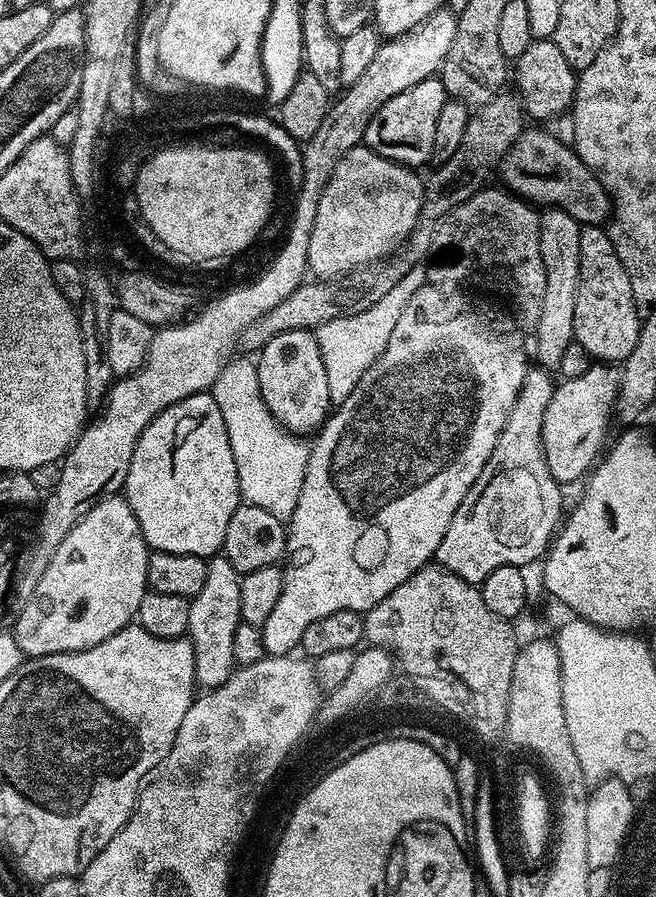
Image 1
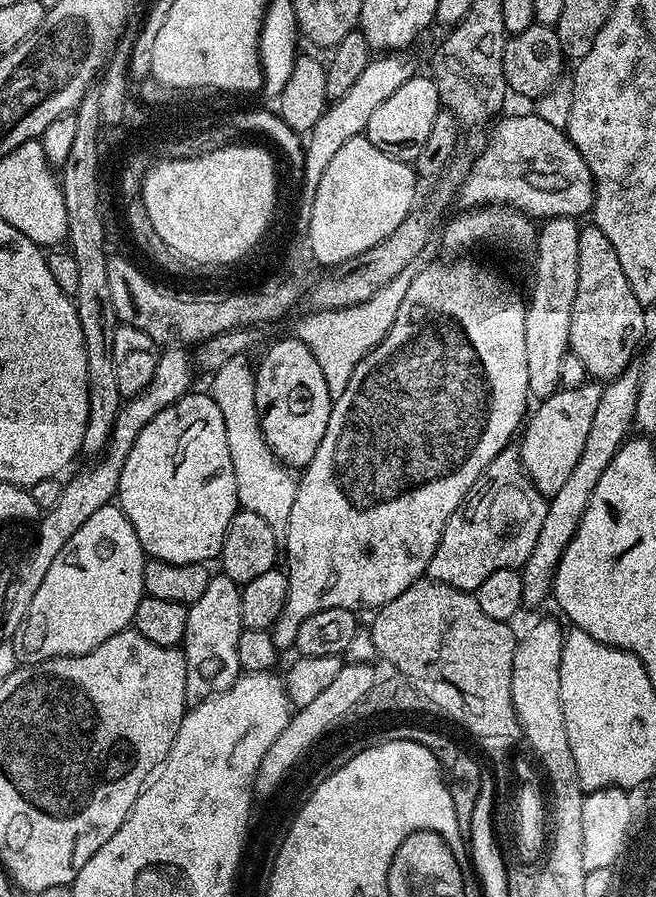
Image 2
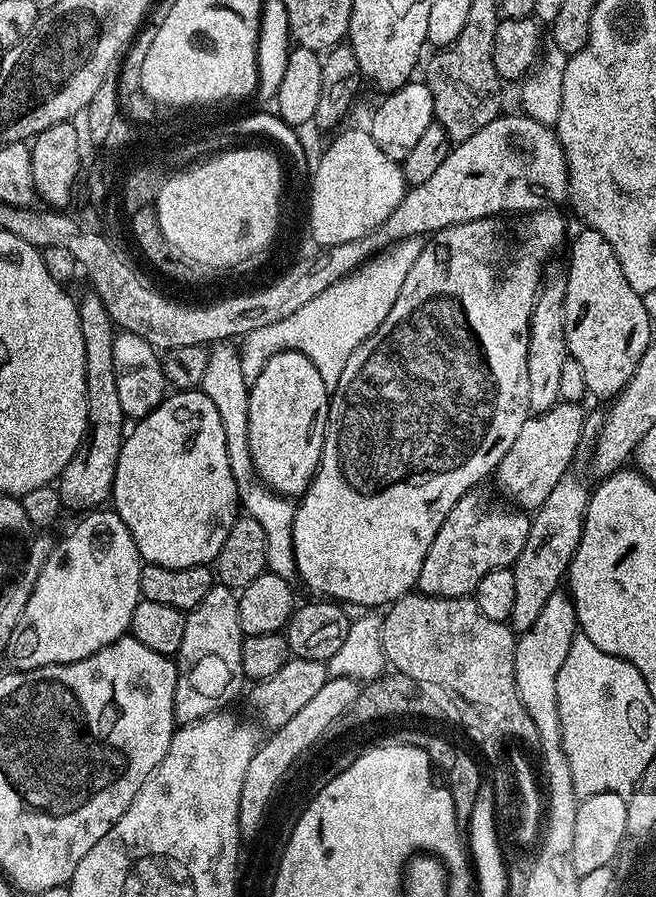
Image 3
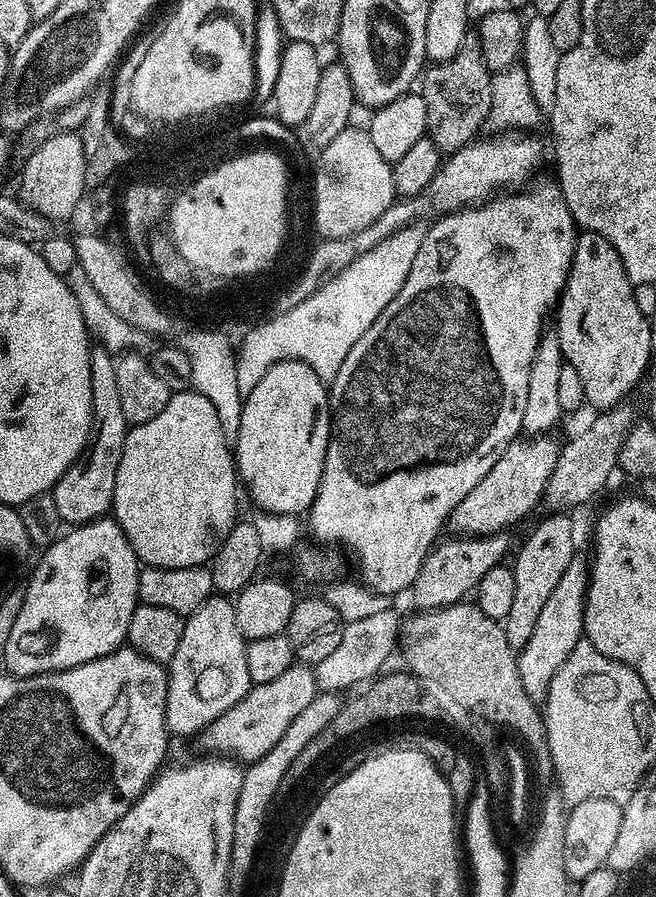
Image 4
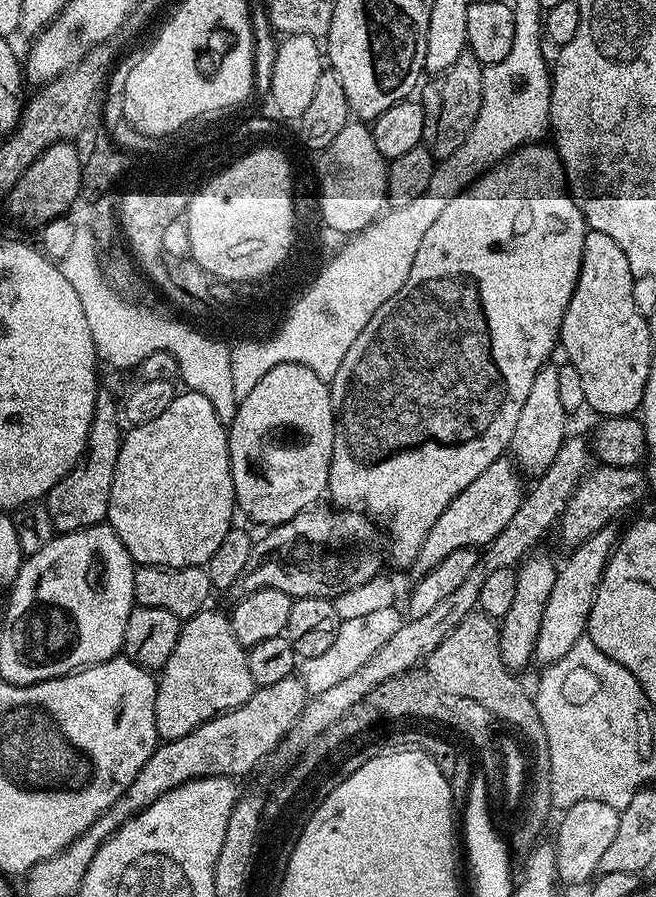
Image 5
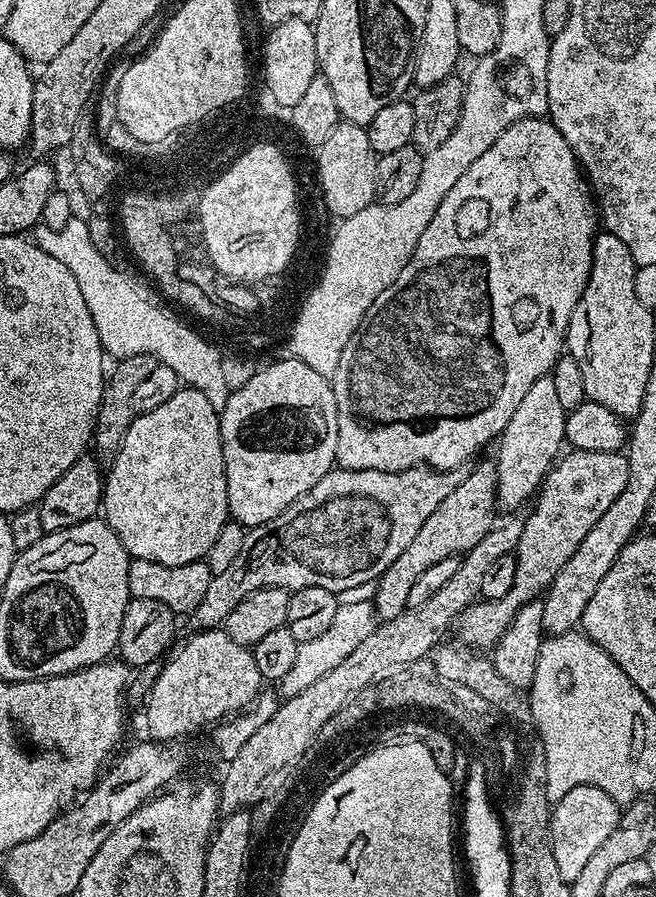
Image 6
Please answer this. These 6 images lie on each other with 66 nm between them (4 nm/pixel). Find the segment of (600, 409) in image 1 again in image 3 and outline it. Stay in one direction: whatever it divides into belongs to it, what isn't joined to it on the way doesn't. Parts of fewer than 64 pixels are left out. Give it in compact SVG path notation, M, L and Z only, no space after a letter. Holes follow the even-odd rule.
M557 402L550 410L529 415L518 438L514 438L514 446L506 450L506 458L502 458L494 473L494 481L500 487L501 494L508 499L505 501L521 510L535 510L542 506L550 490L576 460L586 417L582 409L580 404Z

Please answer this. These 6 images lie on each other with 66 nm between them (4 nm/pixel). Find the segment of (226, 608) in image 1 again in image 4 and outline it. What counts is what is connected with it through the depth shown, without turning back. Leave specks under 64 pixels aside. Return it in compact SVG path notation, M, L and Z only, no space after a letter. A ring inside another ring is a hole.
M213 594L208 597L198 610L191 612L184 621L182 642L178 642L178 650L174 650L174 658L168 661L168 689L166 690L166 704L164 717L169 733L176 736L195 737L214 718L218 718L234 702L241 700L250 689L252 679L246 670L246 641L244 635L238 630L236 621L236 605L227 595Z

